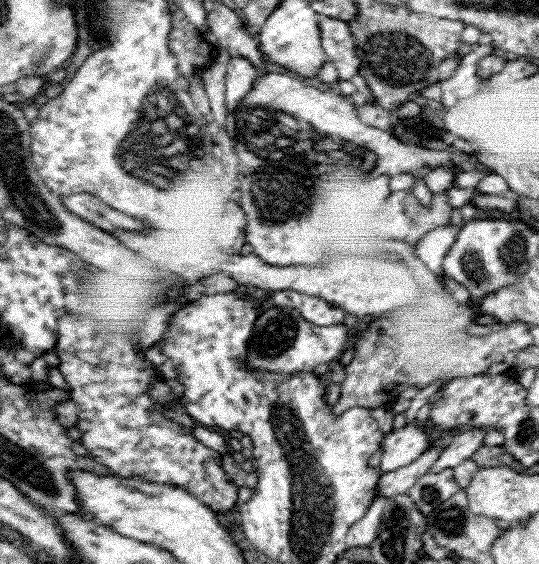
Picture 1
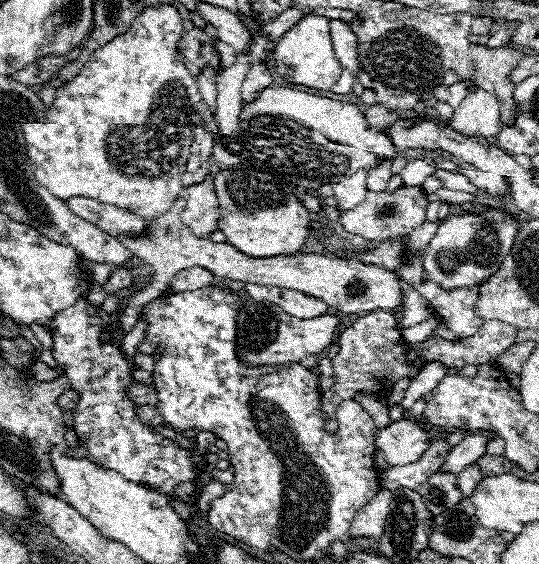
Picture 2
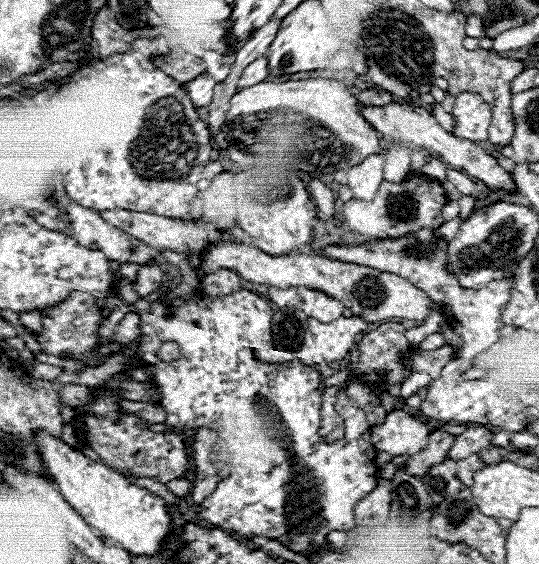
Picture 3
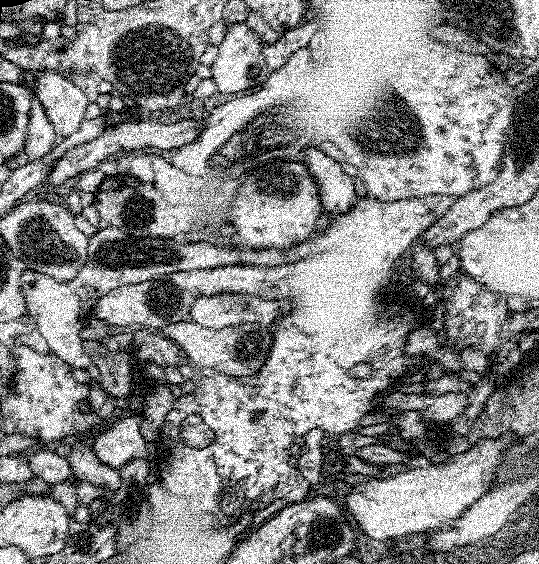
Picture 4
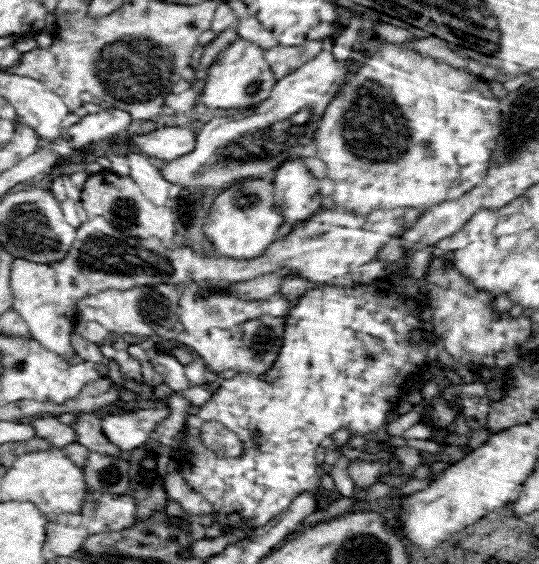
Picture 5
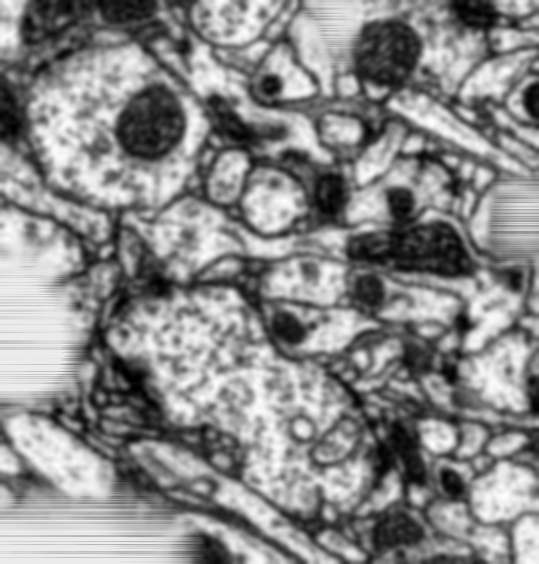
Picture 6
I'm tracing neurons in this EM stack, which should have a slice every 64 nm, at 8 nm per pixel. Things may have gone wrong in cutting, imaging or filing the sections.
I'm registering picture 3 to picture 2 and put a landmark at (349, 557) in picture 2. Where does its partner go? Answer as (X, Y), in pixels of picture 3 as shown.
(352, 553)

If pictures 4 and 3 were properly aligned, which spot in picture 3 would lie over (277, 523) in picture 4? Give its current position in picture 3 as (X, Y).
(239, 547)

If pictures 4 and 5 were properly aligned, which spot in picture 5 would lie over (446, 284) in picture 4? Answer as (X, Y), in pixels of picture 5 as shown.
(434, 287)

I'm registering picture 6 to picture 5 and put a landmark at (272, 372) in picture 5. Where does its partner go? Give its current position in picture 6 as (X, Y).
(278, 362)

